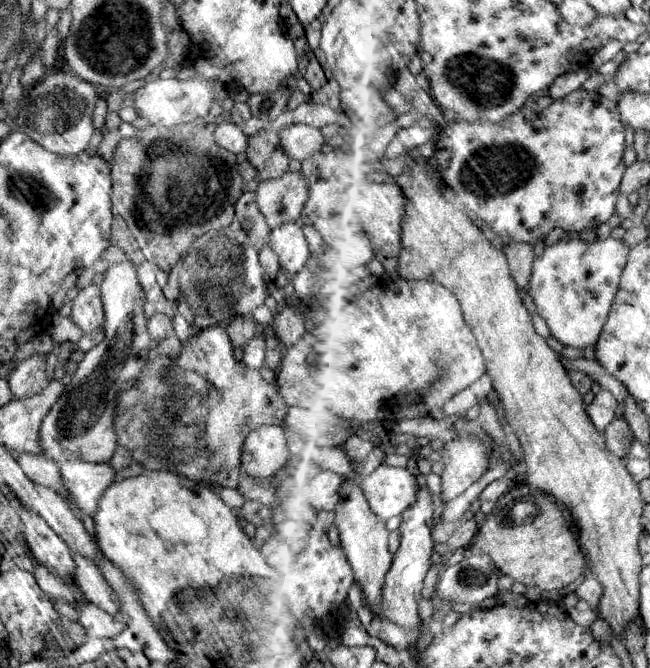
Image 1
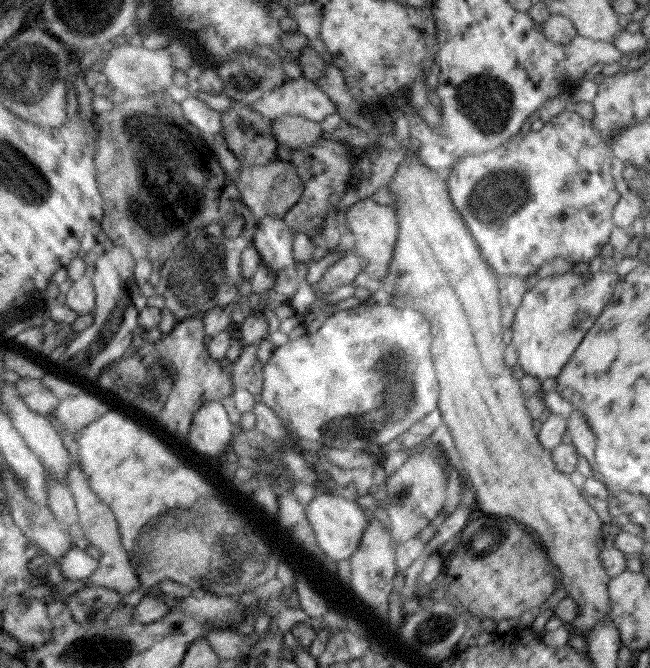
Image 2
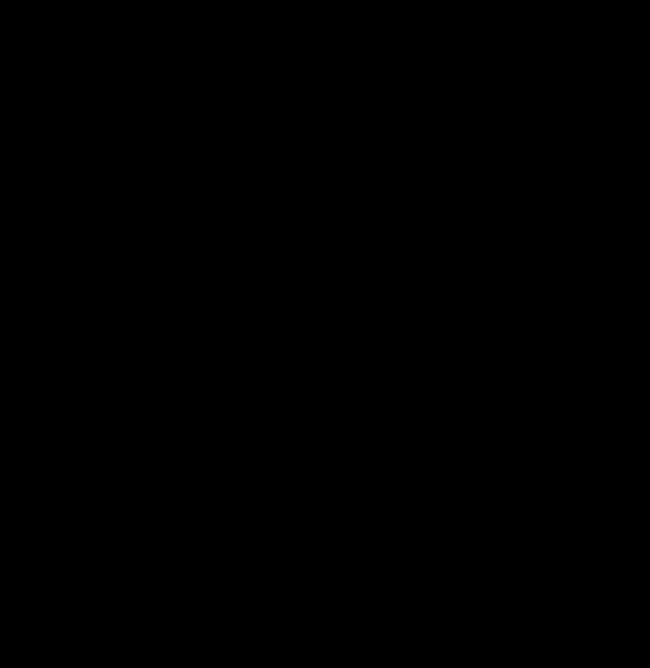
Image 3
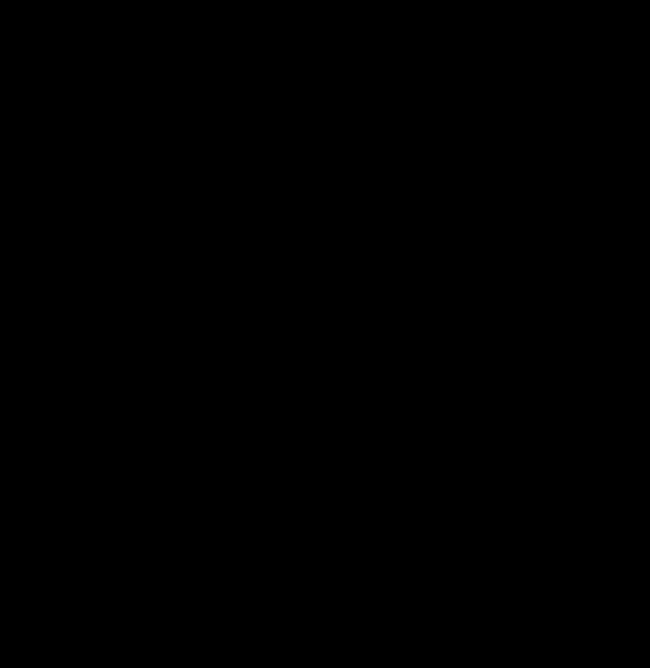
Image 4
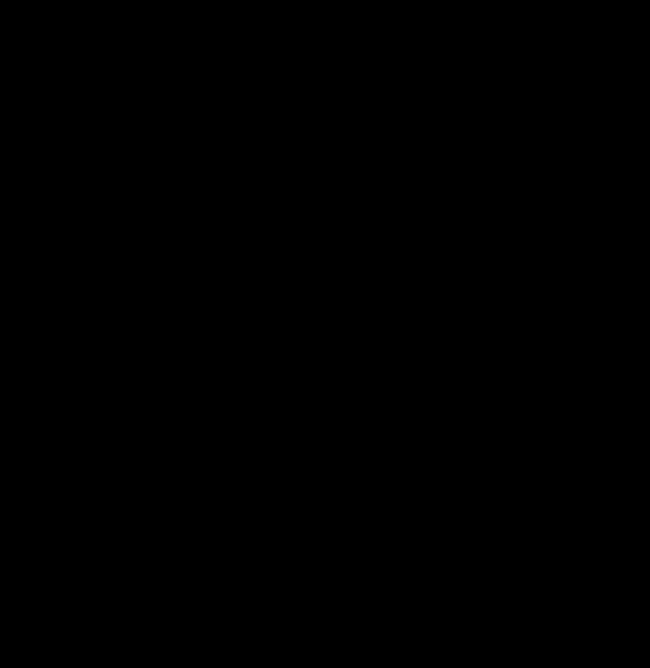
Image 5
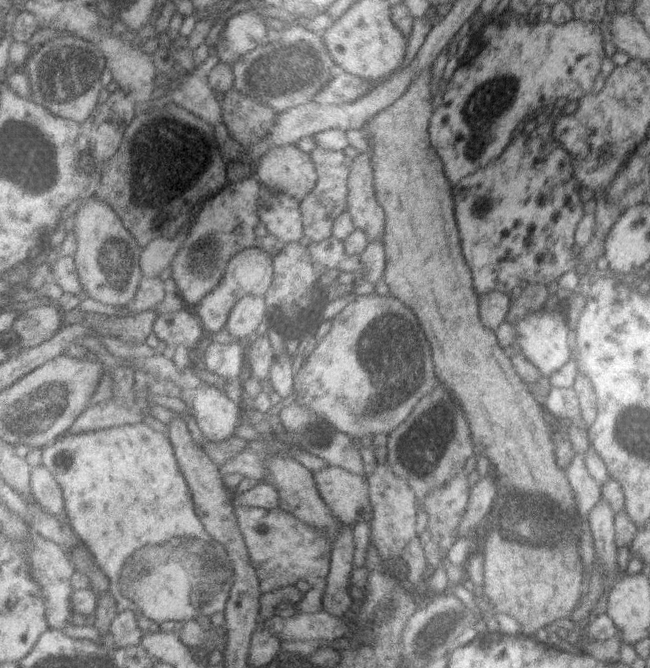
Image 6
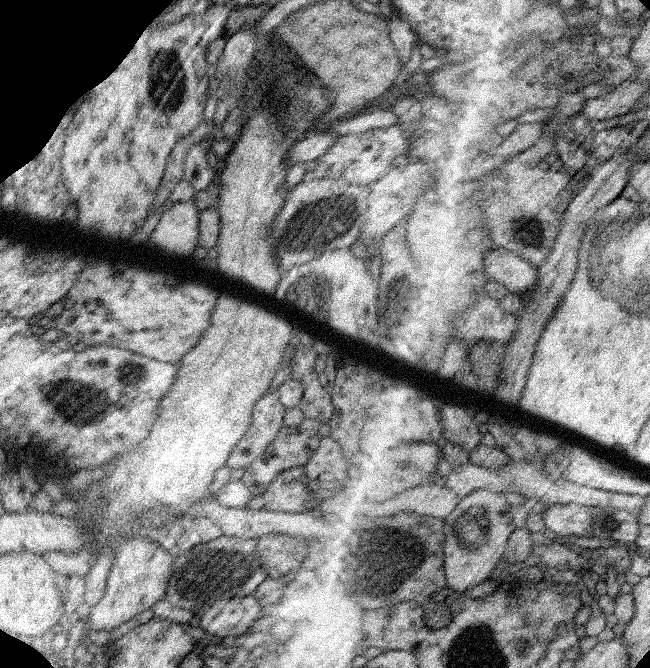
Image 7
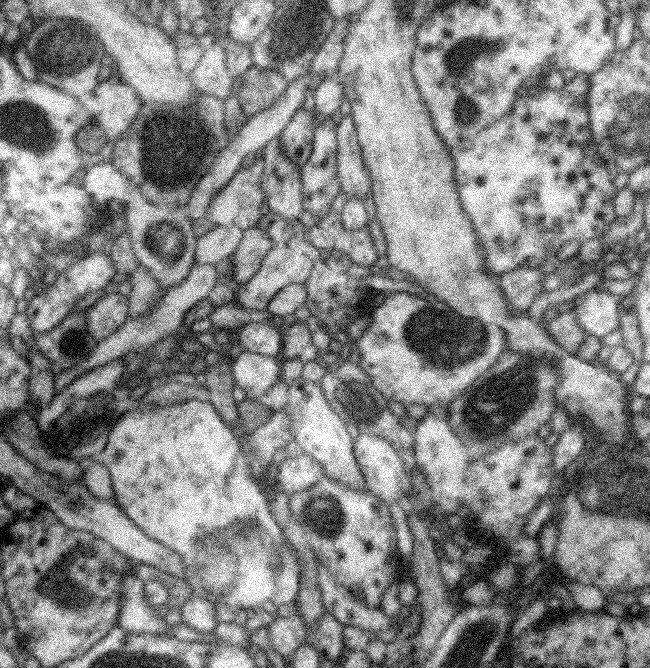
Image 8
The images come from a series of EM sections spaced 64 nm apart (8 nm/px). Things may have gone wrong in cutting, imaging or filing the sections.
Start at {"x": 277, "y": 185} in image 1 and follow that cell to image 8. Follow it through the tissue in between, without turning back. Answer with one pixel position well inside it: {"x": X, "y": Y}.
{"x": 298, "y": 139}

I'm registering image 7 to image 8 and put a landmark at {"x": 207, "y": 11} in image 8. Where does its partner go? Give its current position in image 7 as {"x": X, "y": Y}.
{"x": 253, "y": 651}

